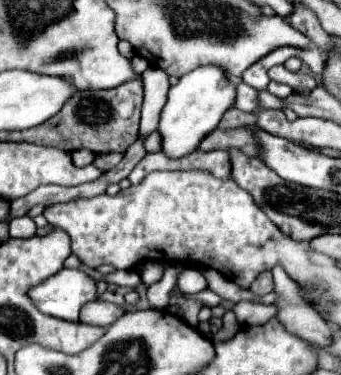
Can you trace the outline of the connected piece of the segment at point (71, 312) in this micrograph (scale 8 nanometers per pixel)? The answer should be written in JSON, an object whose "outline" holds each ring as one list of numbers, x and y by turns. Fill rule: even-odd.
{"outline":[[62,268,28,294,36,308,48,316,76,322,84,304,98,300,96,280,82,270]]}

